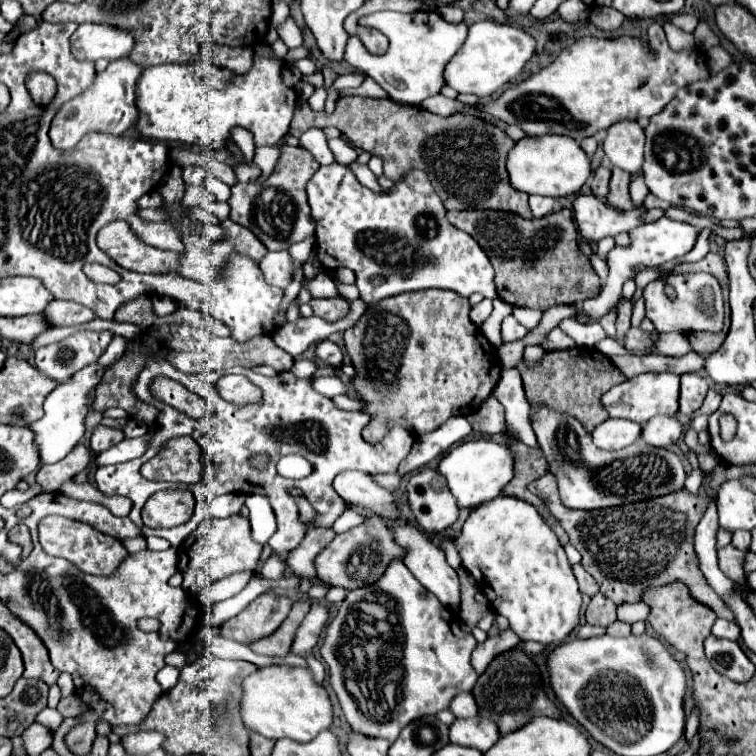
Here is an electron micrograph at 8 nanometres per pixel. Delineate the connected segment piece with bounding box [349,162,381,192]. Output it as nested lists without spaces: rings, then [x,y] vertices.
[[[353,162],[353,164],[349,164],[349,168],[353,170],[355,178],[357,178],[363,186],[367,186],[367,188],[371,188],[371,190],[377,190],[377,192],[381,192],[381,186],[377,184],[377,178],[375,178],[375,174],[369,170],[369,166],[367,166],[367,164],[357,164],[357,162]]]

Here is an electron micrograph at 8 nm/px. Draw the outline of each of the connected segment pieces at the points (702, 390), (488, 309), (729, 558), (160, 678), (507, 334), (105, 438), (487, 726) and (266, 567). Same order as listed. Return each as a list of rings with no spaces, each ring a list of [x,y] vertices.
[[[683,374],[681,376],[681,398],[679,398],[679,412],[693,414],[701,408],[709,390],[709,382],[699,374]]]
[[[485,298],[483,302],[479,302],[477,306],[471,308],[471,320],[479,326],[479,324],[481,324],[481,322],[491,314],[491,312],[493,312],[493,302]]]
[[[725,546],[718,550],[718,560],[721,570],[737,584],[741,586],[745,582],[743,574],[743,562],[745,562],[745,552],[737,550],[735,546]]]
[[[165,666],[159,674],[157,674],[157,682],[163,686],[163,690],[167,692],[167,690],[171,690],[175,684],[177,684],[177,680],[179,680],[179,668],[173,668],[173,666]]]
[[[509,314],[505,320],[503,320],[503,330],[501,330],[501,334],[503,334],[503,340],[505,342],[509,342],[509,340],[523,340],[523,336],[527,336],[527,328],[525,326],[521,326],[515,318],[513,318],[513,314]]]
[[[97,426],[93,430],[93,436],[91,436],[91,450],[95,454],[101,454],[103,450],[115,446],[117,442],[121,442],[125,436],[123,436],[123,430],[117,430],[117,428],[107,428],[107,426]]]
[[[475,716],[471,720],[455,720],[451,724],[451,742],[477,748],[487,752],[499,740],[499,728],[493,720],[483,720],[483,716]]]
[[[270,556],[262,567],[261,574],[267,579],[281,579],[286,570],[285,561],[279,556]]]

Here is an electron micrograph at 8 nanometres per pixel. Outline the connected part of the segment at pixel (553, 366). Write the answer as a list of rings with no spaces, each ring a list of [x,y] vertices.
[[[569,348],[545,352],[545,362],[539,362],[533,368],[523,366],[519,372],[523,376],[525,394],[531,406],[543,404],[559,412],[573,414],[589,432],[609,418],[607,412],[603,410],[603,404],[599,404],[603,392],[627,380],[615,368],[615,364],[611,364],[611,358],[601,354],[597,348]]]

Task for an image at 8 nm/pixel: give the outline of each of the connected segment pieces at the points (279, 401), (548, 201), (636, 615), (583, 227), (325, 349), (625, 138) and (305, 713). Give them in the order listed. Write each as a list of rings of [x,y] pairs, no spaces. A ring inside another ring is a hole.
[[[157,356],[149,358],[149,366],[139,374],[133,392],[139,400],[153,404],[159,408],[163,408],[159,412],[159,420],[155,420],[153,424],[153,432],[155,432],[155,440],[151,444],[151,450],[145,452],[145,456],[131,460],[131,462],[123,462],[123,464],[113,464],[113,466],[105,466],[105,472],[95,472],[95,482],[97,488],[107,494],[107,496],[125,496],[129,500],[133,500],[133,510],[129,514],[129,518],[143,530],[145,536],[159,536],[165,538],[173,544],[173,548],[179,548],[179,544],[199,526],[201,520],[207,518],[207,502],[219,494],[231,494],[231,492],[241,492],[243,494],[263,494],[269,498],[275,516],[277,516],[277,532],[275,536],[269,540],[269,546],[273,548],[273,552],[277,552],[279,556],[289,554],[291,550],[295,550],[299,546],[299,542],[303,540],[303,536],[307,534],[309,524],[305,524],[303,520],[299,520],[299,508],[295,504],[295,498],[291,496],[291,488],[301,490],[301,494],[309,500],[309,504],[313,506],[313,510],[319,514],[319,526],[321,528],[331,528],[335,524],[335,520],[343,514],[343,502],[339,498],[337,492],[333,492],[333,478],[339,472],[345,470],[359,470],[365,474],[385,474],[385,472],[397,472],[399,462],[409,454],[415,436],[411,432],[407,432],[403,426],[399,426],[397,422],[389,420],[389,432],[385,434],[385,438],[377,444],[369,444],[363,440],[361,430],[363,426],[369,424],[371,416],[365,412],[345,412],[339,410],[331,398],[319,394],[313,388],[313,380],[311,378],[297,378],[293,372],[279,372],[275,378],[263,378],[259,374],[255,374],[251,370],[251,376],[247,376],[251,382],[257,384],[257,388],[263,392],[261,396],[261,404],[245,404],[245,406],[235,406],[227,400],[223,400],[215,388],[217,380],[221,378],[221,372],[209,372],[209,374],[183,374],[175,368],[171,368],[171,364],[167,360],[161,360]],[[155,376],[167,376],[179,384],[183,384],[187,390],[199,394],[201,398],[205,398],[211,406],[213,406],[213,416],[203,418],[203,420],[189,420],[187,414],[181,414],[177,408],[171,408],[169,404],[163,404],[161,400],[155,400],[155,396],[151,396],[151,380]],[[177,436],[191,436],[199,446],[201,446],[201,458],[203,458],[203,480],[199,480],[193,486],[181,486],[193,492],[195,496],[195,514],[191,516],[189,522],[175,526],[175,528],[147,528],[143,526],[141,520],[141,508],[145,504],[145,500],[157,492],[157,490],[167,490],[173,488],[173,484],[155,484],[155,482],[147,482],[145,478],[141,478],[139,468],[151,460],[153,456],[157,456],[157,452],[161,452],[163,444],[171,438]],[[255,454],[267,454],[269,456],[269,466],[263,470],[257,470],[249,464],[249,458]],[[283,454],[301,454],[305,460],[311,462],[313,472],[301,480],[289,480],[289,478],[281,478],[275,470],[275,464],[279,462],[279,458]]]
[[[529,196],[529,206],[535,218],[543,218],[555,210],[555,200],[549,196]]]
[[[635,602],[635,604],[621,604],[617,608],[617,620],[625,620],[629,624],[637,620],[647,620],[649,616],[649,606],[645,602]]]
[[[579,194],[573,208],[579,232],[587,242],[599,242],[607,236],[617,236],[619,232],[637,228],[645,224],[647,214],[647,208],[639,208],[619,216],[605,200],[599,200],[593,194]]]
[[[325,340],[317,346],[317,358],[323,362],[323,364],[329,364],[333,368],[341,368],[343,366],[343,350],[333,344],[331,340]]]
[[[617,122],[607,130],[603,150],[613,166],[639,174],[643,164],[643,144],[645,132],[639,122]]]
[[[265,666],[243,680],[241,716],[249,730],[267,738],[291,738],[297,742],[311,742],[319,732],[333,722],[333,706],[327,690],[315,684],[309,668],[303,666]]]

